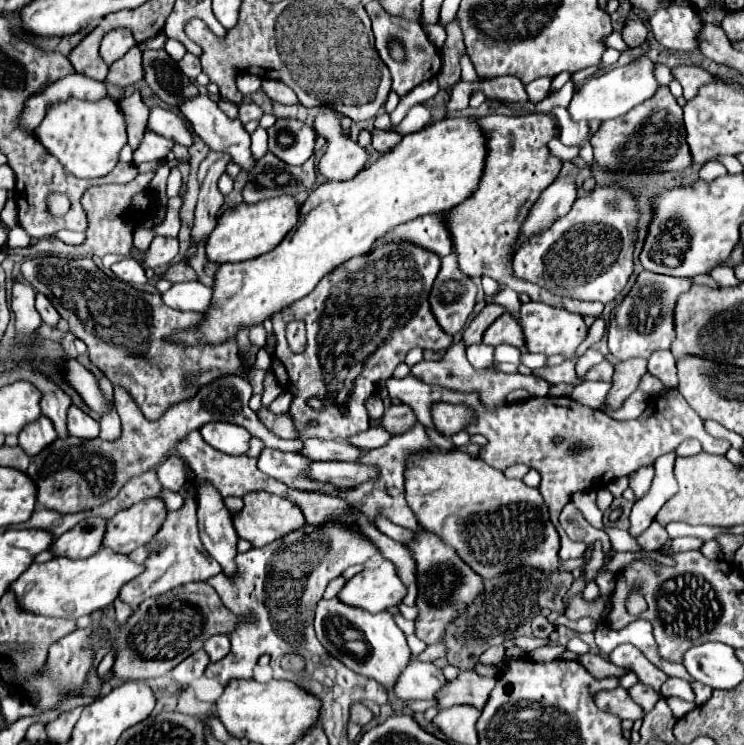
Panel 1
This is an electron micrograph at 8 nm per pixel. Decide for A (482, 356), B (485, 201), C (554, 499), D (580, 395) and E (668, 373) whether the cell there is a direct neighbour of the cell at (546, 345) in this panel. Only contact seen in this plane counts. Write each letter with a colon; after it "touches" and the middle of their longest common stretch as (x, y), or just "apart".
A: apart
B: touches (574, 313)
C: apart
D: apart
E: apart

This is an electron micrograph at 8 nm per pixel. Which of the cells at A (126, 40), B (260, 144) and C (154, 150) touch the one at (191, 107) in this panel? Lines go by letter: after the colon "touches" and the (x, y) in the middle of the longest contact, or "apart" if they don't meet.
A: apart
B: touches (251, 148)
C: apart

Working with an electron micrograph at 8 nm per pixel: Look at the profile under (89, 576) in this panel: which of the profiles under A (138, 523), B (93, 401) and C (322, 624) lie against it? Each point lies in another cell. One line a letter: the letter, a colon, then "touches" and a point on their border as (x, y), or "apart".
A: touches (114, 551)
B: apart
C: apart

